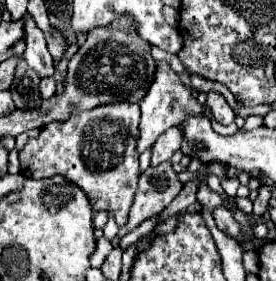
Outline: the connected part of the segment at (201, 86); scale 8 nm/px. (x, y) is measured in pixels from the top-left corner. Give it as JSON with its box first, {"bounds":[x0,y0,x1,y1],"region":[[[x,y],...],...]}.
{"bounds":[189,74,238,110],"region":[[[189,74],[191,85],[199,92],[208,93],[209,91],[216,91],[221,93],[228,102],[230,102],[230,106],[232,106],[232,110],[236,110],[236,106],[238,106],[238,100],[232,96],[232,92],[230,92],[223,84],[205,79],[198,75]]]}

